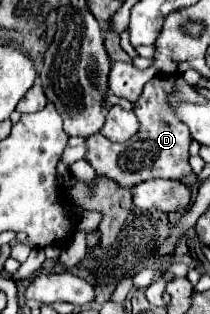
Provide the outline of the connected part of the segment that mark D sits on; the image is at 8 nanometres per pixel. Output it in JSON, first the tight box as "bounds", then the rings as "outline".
{"bounds":[86,76,192,188],"outline":[[[156,76],[146,82],[140,98],[134,104],[134,114],[140,122],[140,130],[136,136],[132,136],[132,140],[124,144],[112,144],[110,140],[100,138],[100,134],[94,134],[86,140],[86,160],[92,164],[96,174],[108,176],[124,188],[134,188],[136,184],[152,178],[184,180],[192,174],[192,168],[188,164],[188,148],[192,142],[188,126],[180,124],[180,120],[172,116],[172,108],[168,108],[168,92],[172,92],[172,80],[176,80],[176,76]]]}

